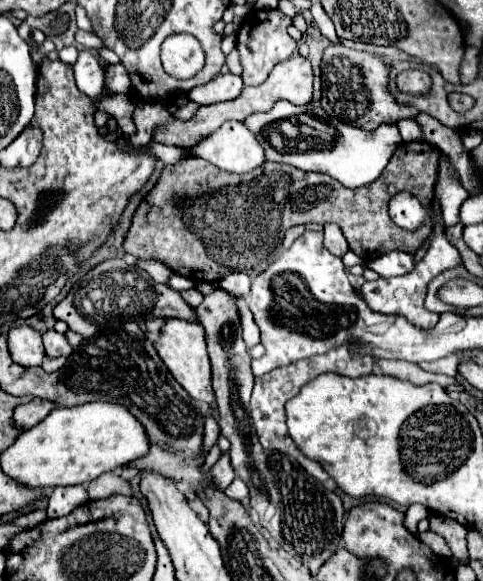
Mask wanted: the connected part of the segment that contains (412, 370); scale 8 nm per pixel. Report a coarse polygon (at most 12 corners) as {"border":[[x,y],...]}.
{"border":[[381,360],[385,376],[421,384],[435,382],[446,388],[453,377],[425,372],[405,360]]}

